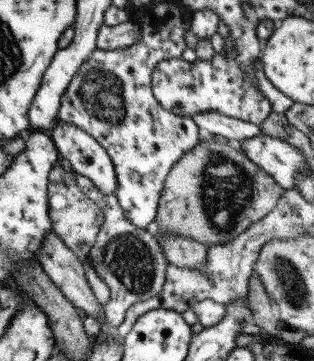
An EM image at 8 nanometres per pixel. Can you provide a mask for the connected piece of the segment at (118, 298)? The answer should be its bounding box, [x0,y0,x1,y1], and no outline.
[75,174,168,328]

